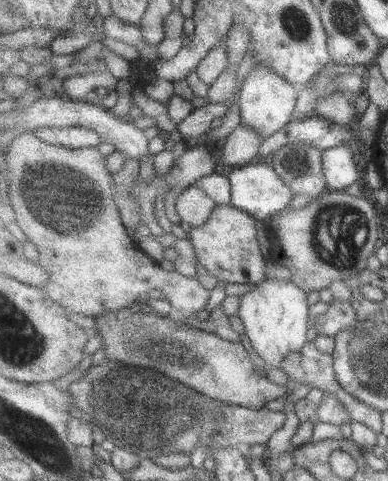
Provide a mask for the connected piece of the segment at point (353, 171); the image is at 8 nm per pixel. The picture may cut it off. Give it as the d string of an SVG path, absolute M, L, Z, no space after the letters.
M347 144L325 150L323 162L329 191L346 191L354 183L363 181L355 153Z

